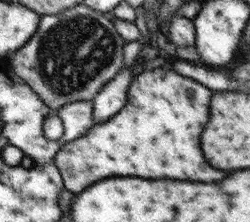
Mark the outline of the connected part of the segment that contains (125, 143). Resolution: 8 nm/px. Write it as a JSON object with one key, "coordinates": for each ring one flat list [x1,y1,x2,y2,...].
{"coordinates":[[156,67,149,71,144,71,131,80,131,86,127,92,128,108,122,108,124,112,120,112,120,116,114,116,112,120,108,119,106,122,94,125,84,136,73,140,62,148,55,156,55,164,59,167,59,171,63,176,63,182,70,192,82,192,88,186,92,186,94,182,102,180,102,178,110,178,110,176,140,176,140,178,174,178,174,180,196,180,196,182,216,182,226,178,226,172,222,170,214,170,202,156,202,150,198,148,200,144,200,134,204,130,204,126,208,124,208,116,210,116,210,98,212,98,212,90,208,90,206,86,198,84,196,80,190,80,186,76,176,74,172,68]]}

